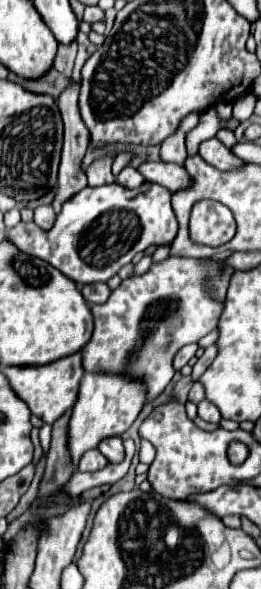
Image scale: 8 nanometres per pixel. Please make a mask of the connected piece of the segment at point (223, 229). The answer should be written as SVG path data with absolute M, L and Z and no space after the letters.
M197 201L189 217L189 239L193 243L223 243L235 235L235 219L229 207L217 201Z

